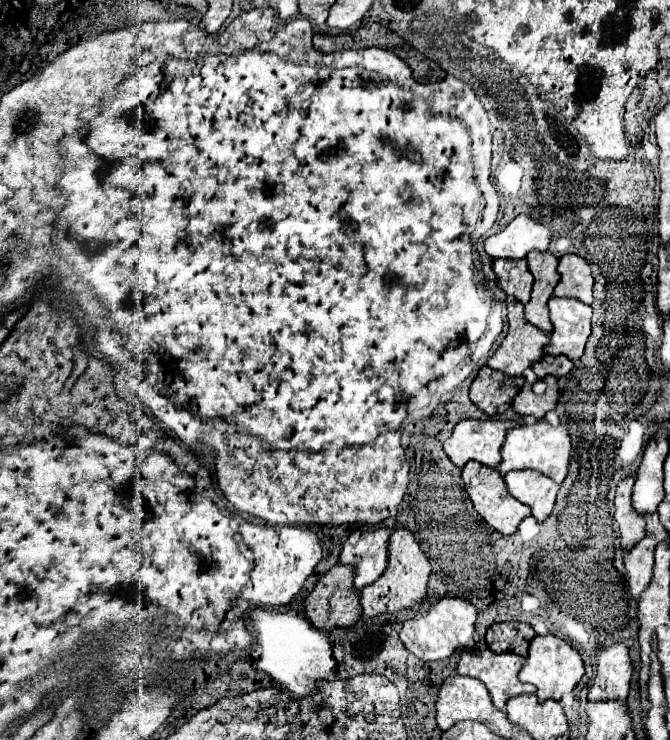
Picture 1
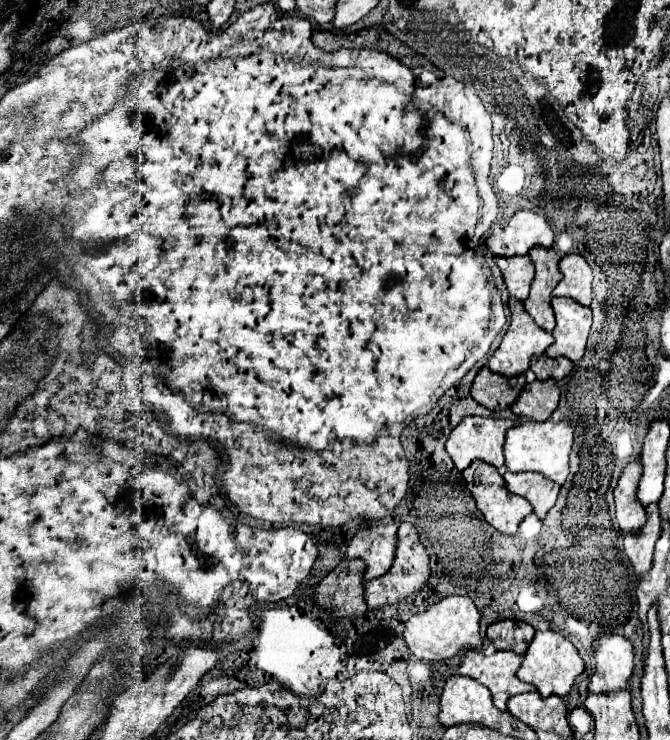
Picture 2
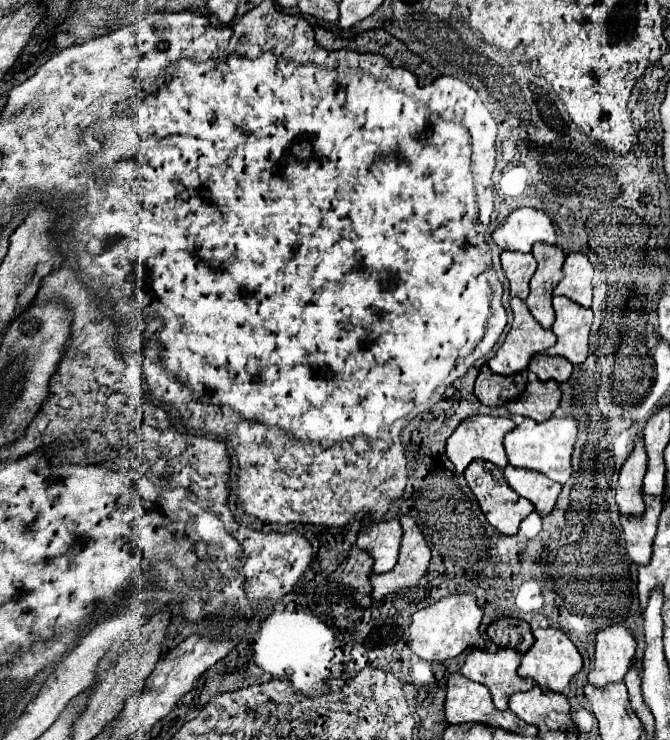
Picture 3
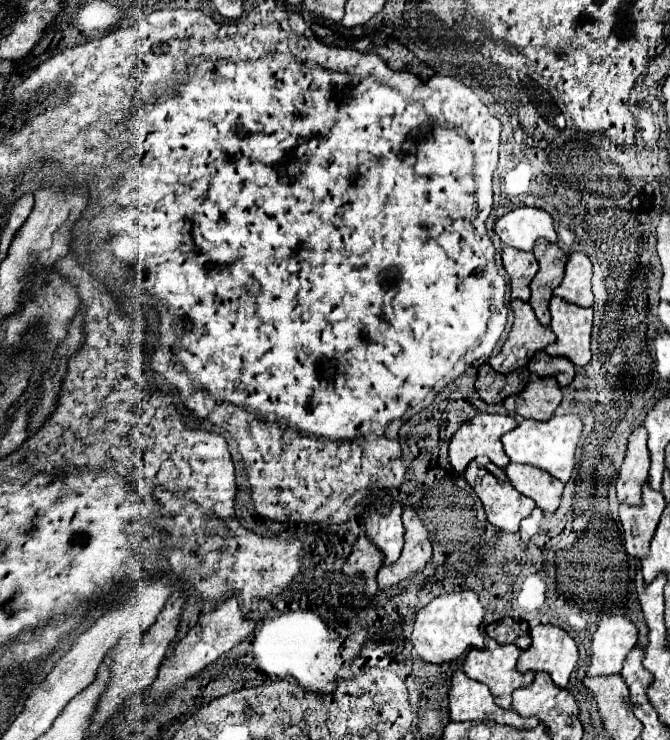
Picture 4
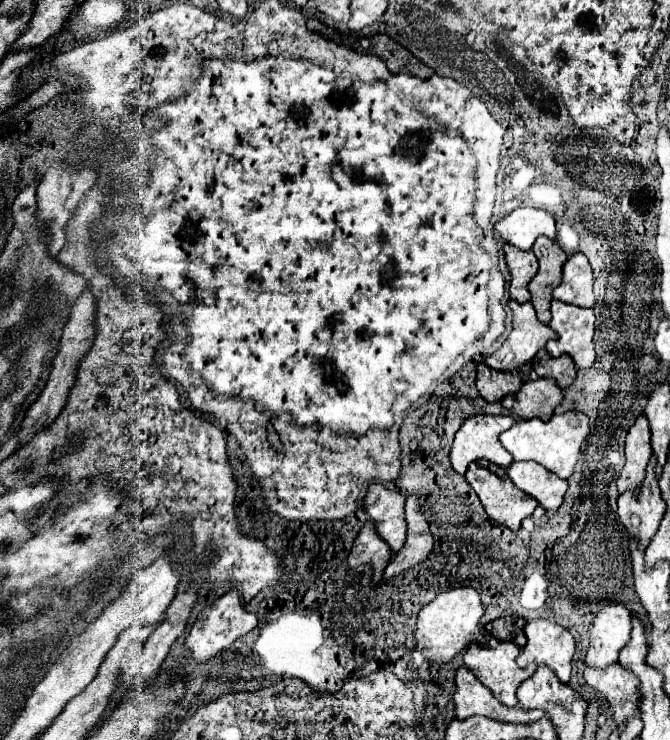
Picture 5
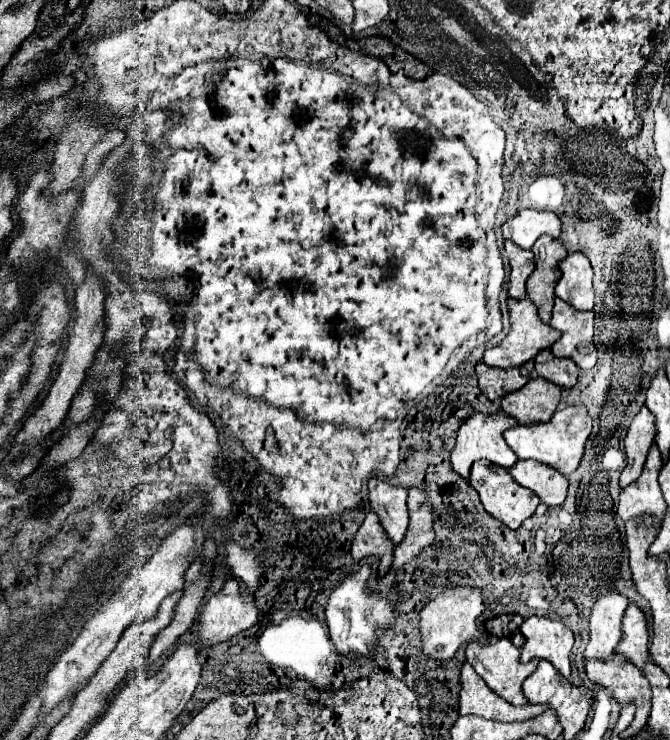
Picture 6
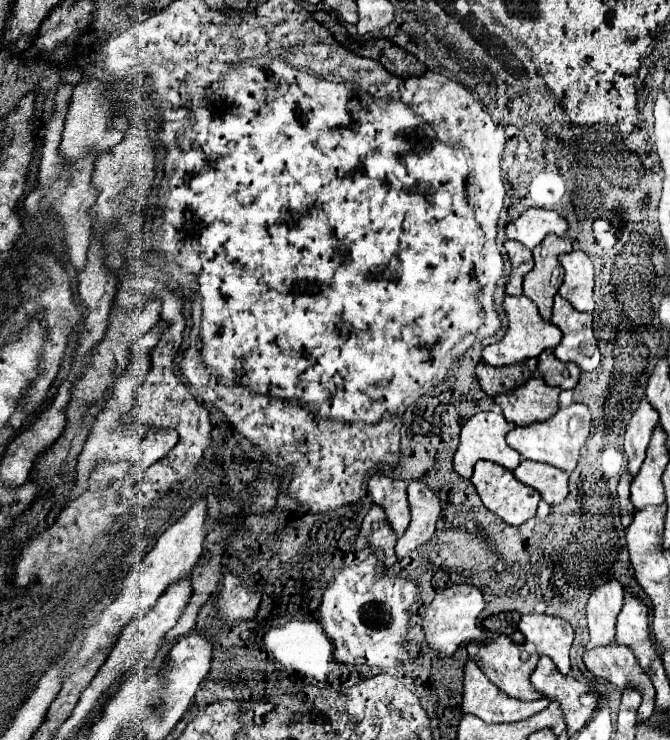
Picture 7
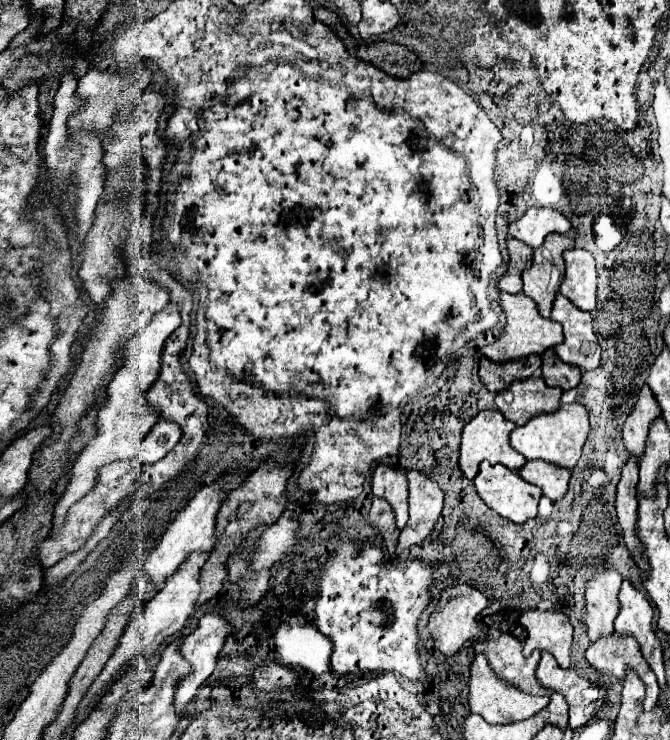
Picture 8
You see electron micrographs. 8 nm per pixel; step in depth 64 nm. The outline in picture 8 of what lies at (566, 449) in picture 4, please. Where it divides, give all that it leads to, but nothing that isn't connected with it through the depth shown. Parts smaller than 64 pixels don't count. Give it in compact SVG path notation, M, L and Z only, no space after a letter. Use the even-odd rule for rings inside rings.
M574 402L574 404L560 406L552 414L540 414L532 418L528 424L514 428L510 434L510 444L516 452L524 454L526 460L544 460L572 470L582 454L582 446L586 442L588 432L590 432L588 412L582 404Z

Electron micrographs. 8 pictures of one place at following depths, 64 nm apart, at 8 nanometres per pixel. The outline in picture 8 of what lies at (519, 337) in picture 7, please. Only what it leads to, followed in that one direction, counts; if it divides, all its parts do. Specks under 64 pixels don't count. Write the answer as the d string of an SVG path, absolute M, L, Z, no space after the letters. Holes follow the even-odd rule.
M500 292L498 296L498 304L506 314L506 328L502 332L500 338L496 338L496 342L488 344L482 348L482 354L492 360L492 362L508 362L508 360L518 360L530 354L542 354L548 348L554 348L556 344L560 344L562 340L562 326L550 318L542 318L536 302L532 302L526 294L508 294L508 292Z

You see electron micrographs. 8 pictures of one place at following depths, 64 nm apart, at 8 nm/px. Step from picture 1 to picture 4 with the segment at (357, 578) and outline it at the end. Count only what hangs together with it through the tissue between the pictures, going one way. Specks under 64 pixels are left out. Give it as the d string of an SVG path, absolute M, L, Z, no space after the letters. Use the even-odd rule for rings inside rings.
M392 504L388 516L378 516L374 510L366 514L364 536L382 552L382 566L390 566L400 558L400 550L404 544L404 526L402 526L402 508L400 504Z

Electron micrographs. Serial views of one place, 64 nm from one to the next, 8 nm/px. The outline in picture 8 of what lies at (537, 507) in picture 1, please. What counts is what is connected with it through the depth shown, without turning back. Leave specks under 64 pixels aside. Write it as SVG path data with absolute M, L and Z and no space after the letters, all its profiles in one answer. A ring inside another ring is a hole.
M544 460L526 462L524 468L518 470L518 474L526 482L538 486L542 490L542 494L546 498L550 498L552 502L558 502L564 498L564 492L568 488L568 480L570 480L570 470L544 462Z

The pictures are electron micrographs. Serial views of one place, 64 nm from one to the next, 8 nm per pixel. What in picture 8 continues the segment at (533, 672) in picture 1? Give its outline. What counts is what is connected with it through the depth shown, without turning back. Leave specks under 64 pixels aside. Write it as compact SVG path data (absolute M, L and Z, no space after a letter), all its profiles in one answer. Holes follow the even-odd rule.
M526 610L520 616L520 624L528 634L522 650L524 656L530 656L532 650L544 650L550 652L564 670L570 668L572 624L562 612Z

